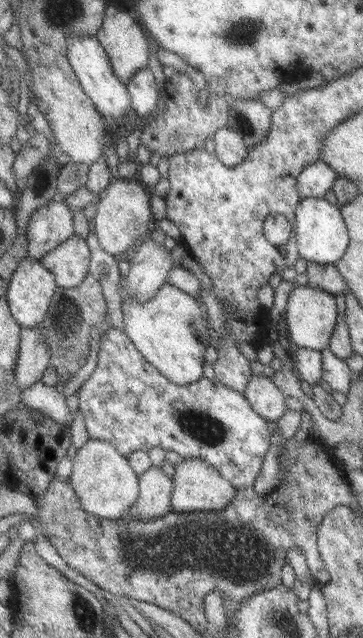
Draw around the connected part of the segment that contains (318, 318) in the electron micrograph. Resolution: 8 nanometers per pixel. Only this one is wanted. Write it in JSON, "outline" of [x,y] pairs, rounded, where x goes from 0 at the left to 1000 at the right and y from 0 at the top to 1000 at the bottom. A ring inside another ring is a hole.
{"outline":[[[813,448],[793,461],[788,484],[774,505],[785,508],[785,539],[796,545],[835,545],[868,550],[901,547],[926,505],[928,489],[920,462],[860,448]]]}

